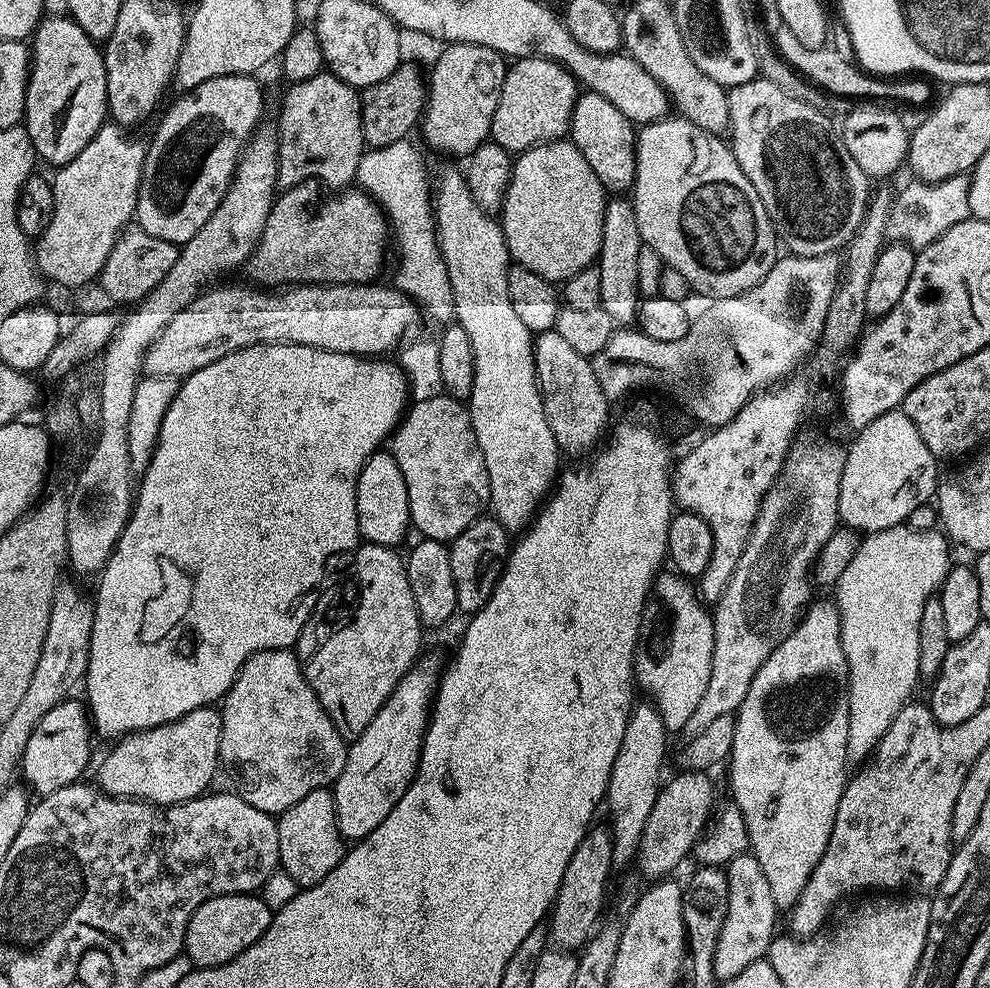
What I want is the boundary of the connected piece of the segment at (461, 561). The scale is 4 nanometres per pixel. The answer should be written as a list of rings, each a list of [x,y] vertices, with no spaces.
[[[491,514],[481,515],[473,520],[448,544],[450,570],[454,574],[456,606],[461,613],[475,614],[482,610],[482,606],[486,606],[486,602],[494,594],[494,586],[504,573],[509,551],[510,534]]]

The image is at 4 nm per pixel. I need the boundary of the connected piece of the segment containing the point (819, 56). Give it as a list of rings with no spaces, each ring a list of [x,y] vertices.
[[[777,23],[776,33],[771,34],[770,40],[784,59],[798,72],[804,79],[811,81],[818,88],[825,92],[832,92],[834,95],[842,95],[851,98],[858,96],[885,96],[888,100],[901,100],[904,104],[924,104],[932,96],[933,85],[924,78],[877,78],[861,70],[851,59],[847,60],[838,49],[833,46],[825,46],[818,50],[810,50],[790,34],[790,26]]]

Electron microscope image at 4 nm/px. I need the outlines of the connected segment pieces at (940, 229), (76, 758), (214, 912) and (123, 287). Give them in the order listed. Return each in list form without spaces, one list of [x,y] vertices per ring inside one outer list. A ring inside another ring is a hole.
[[[966,174],[943,180],[938,184],[912,180],[911,183],[893,199],[890,214],[887,216],[885,239],[893,243],[908,243],[919,250],[960,221],[969,219],[969,182]]]
[[[63,699],[60,704],[43,714],[34,726],[20,758],[19,771],[22,773],[22,780],[24,776],[23,783],[30,786],[37,797],[49,796],[62,790],[67,784],[77,783],[92,760],[94,729],[90,723],[90,713],[81,701],[79,704],[72,699]]]
[[[256,894],[212,896],[206,902],[202,902],[202,906],[198,906],[198,910],[194,910],[194,914],[186,926],[184,952],[191,958],[196,968],[213,968],[219,964],[230,962],[235,956],[242,954],[242,950],[246,950],[254,942],[258,942],[258,938],[262,938],[262,934],[270,926],[273,915],[273,909],[268,908],[266,902]]]
[[[129,226],[121,232],[120,237],[114,242],[106,262],[100,270],[98,285],[112,300],[120,304],[135,305],[149,296],[170,274],[170,266],[174,266],[178,255],[177,245],[166,242],[162,238],[154,238],[154,234],[146,234],[138,226]]]

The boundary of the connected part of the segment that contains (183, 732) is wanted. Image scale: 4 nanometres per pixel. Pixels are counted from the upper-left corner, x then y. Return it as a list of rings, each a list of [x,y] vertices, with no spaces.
[[[215,707],[190,710],[169,724],[129,732],[111,745],[108,757],[96,772],[95,783],[108,796],[143,800],[149,804],[184,804],[205,795],[220,763],[222,718]]]

